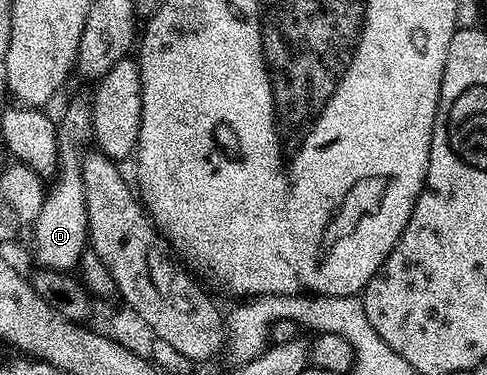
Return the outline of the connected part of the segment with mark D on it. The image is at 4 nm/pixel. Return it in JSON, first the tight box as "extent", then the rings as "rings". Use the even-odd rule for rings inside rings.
{"extent":[31,104,93,270],"rings":[[[69,104],[57,126],[57,159],[59,171],[43,202],[43,210],[31,222],[33,228],[33,252],[41,268],[73,270],[81,263],[87,251],[89,227],[87,226],[87,202],[83,198],[83,174],[81,158],[93,130],[93,113],[90,105]],[[54,183],[54,184],[53,184]]]}

